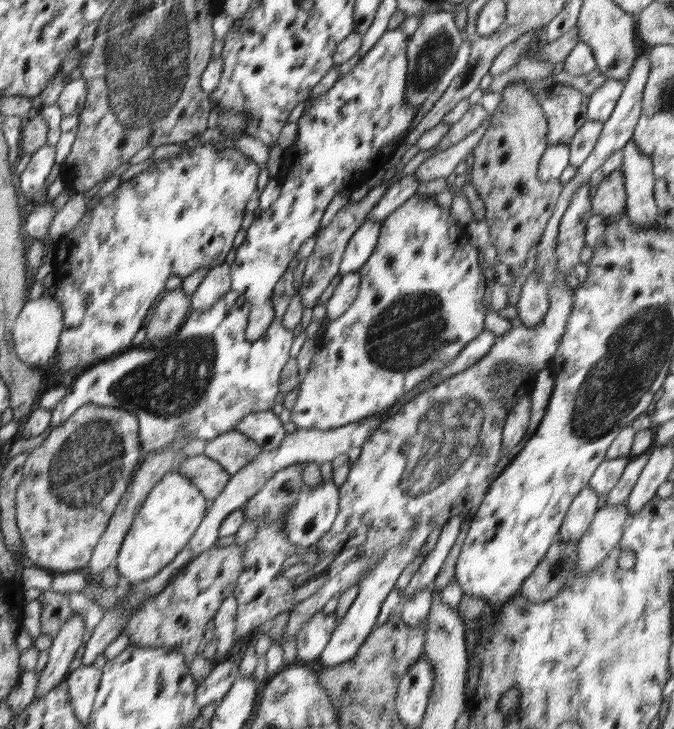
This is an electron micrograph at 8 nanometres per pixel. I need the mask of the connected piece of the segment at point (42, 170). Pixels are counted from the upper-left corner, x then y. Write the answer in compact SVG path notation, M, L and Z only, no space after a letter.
M46 143L31 154L30 162L20 174L20 192L23 200L32 200L32 196L43 188L48 174L54 166L54 146Z

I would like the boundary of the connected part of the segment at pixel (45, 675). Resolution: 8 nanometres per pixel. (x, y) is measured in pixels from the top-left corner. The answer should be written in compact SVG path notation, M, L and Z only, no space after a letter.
M74 611L68 620L62 625L60 630L53 636L52 644L49 648L48 660L44 670L39 675L39 683L36 689L35 698L43 698L54 687L58 687L60 682L68 679L64 679L64 676L70 672L70 664L74 660L75 656L81 652L82 646L86 643L89 632L84 625L84 618Z

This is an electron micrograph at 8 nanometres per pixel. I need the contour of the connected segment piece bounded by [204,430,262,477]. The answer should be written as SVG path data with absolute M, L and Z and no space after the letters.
M236 430L208 440L204 454L218 462L229 477L246 467L262 452L260 445Z

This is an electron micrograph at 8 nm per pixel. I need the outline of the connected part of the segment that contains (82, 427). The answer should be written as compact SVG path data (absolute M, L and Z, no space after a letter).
M90 403L80 407L66 422L53 428L44 442L28 454L15 495L16 524L27 563L53 573L86 569L116 506L133 482L142 462L138 431L139 422L131 412Z

